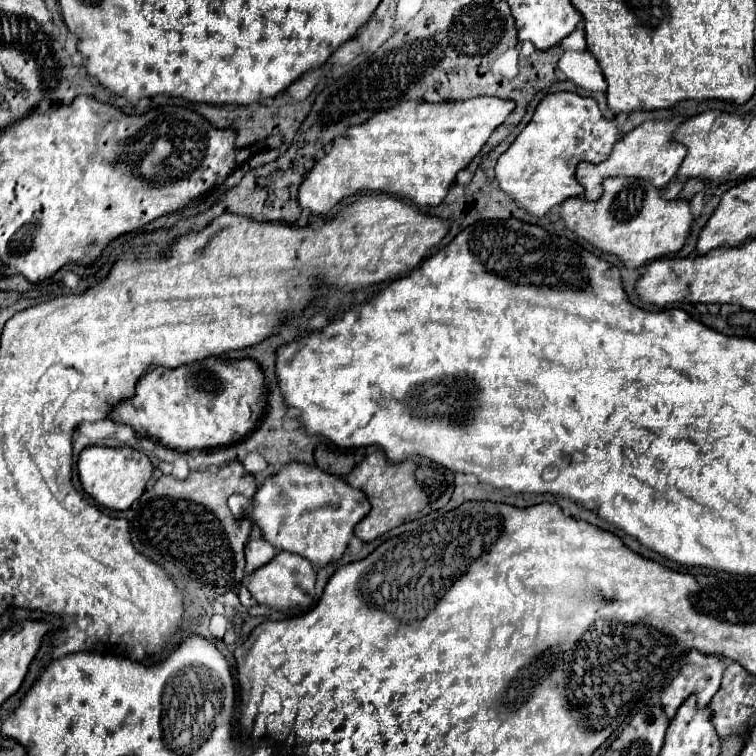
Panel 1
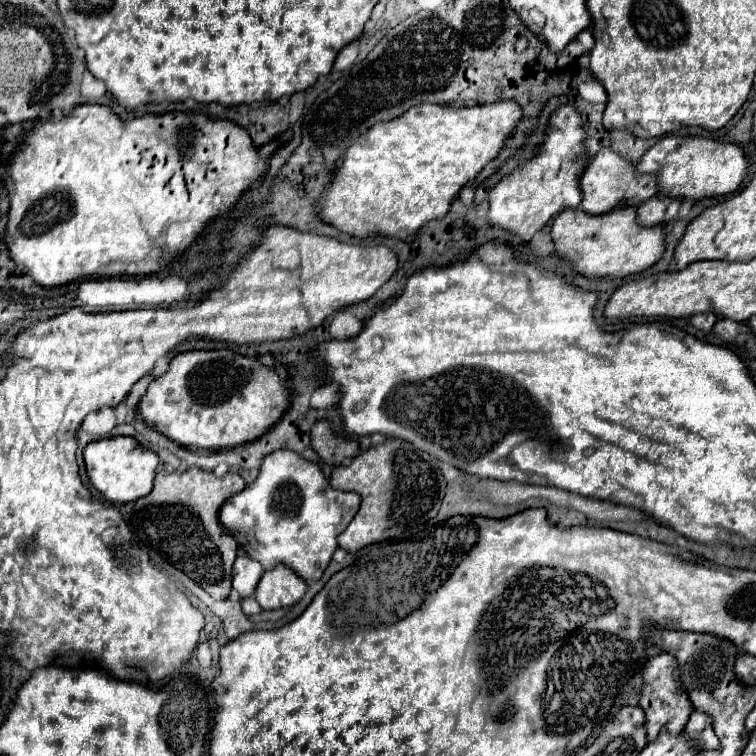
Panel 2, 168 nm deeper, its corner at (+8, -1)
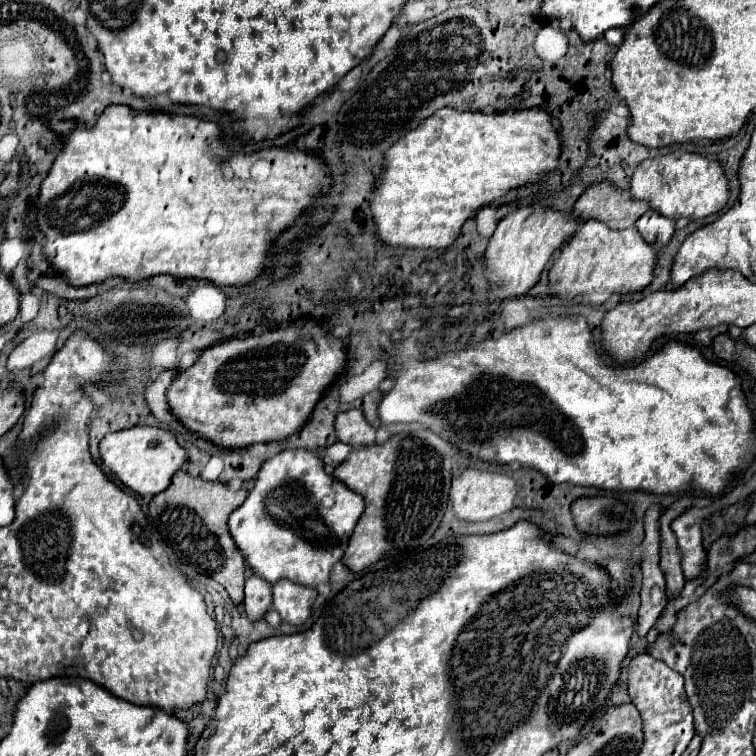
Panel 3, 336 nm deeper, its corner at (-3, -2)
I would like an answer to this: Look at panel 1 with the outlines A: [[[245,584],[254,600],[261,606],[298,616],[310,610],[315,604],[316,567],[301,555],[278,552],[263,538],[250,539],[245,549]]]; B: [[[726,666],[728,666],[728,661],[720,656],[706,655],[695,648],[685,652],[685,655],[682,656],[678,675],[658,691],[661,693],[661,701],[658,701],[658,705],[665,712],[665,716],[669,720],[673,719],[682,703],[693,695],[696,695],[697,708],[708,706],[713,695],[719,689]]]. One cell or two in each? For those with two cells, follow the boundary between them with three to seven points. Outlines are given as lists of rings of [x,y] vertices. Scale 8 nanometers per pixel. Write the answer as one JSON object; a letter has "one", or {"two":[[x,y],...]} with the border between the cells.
{"A":{"two":[[277,551],[267,562],[246,576]]},"B":"one"}

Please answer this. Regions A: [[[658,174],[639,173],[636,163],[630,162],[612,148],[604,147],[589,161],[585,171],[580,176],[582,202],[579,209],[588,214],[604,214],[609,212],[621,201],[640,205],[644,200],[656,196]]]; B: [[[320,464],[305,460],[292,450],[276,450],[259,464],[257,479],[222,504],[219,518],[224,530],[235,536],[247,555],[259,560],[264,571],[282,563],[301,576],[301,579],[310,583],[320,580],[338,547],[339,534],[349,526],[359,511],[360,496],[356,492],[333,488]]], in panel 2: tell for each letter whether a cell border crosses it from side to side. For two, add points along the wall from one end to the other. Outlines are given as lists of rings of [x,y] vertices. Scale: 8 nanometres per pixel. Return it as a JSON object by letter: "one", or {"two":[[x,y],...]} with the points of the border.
{"A":"one","B":"one"}

